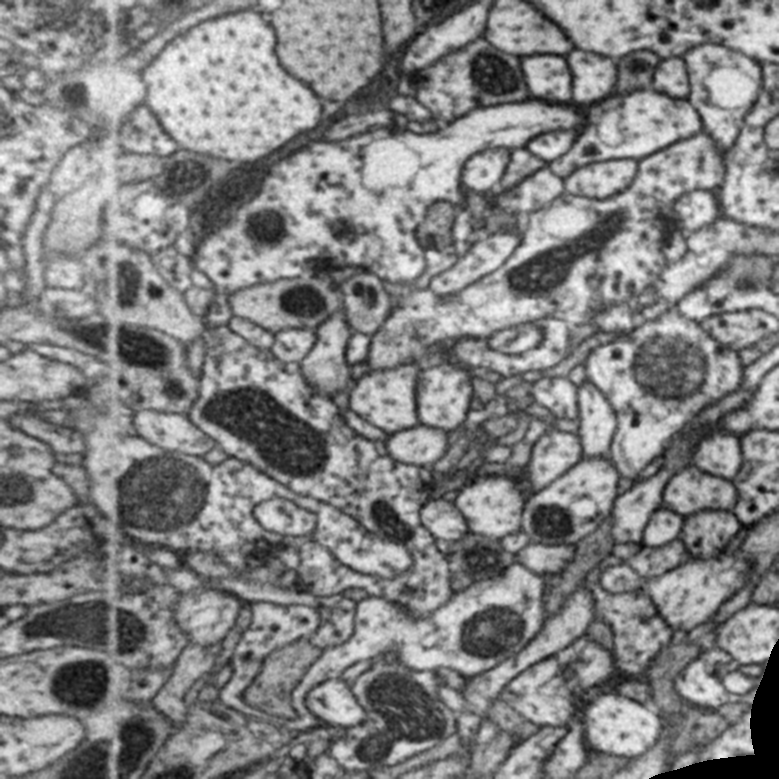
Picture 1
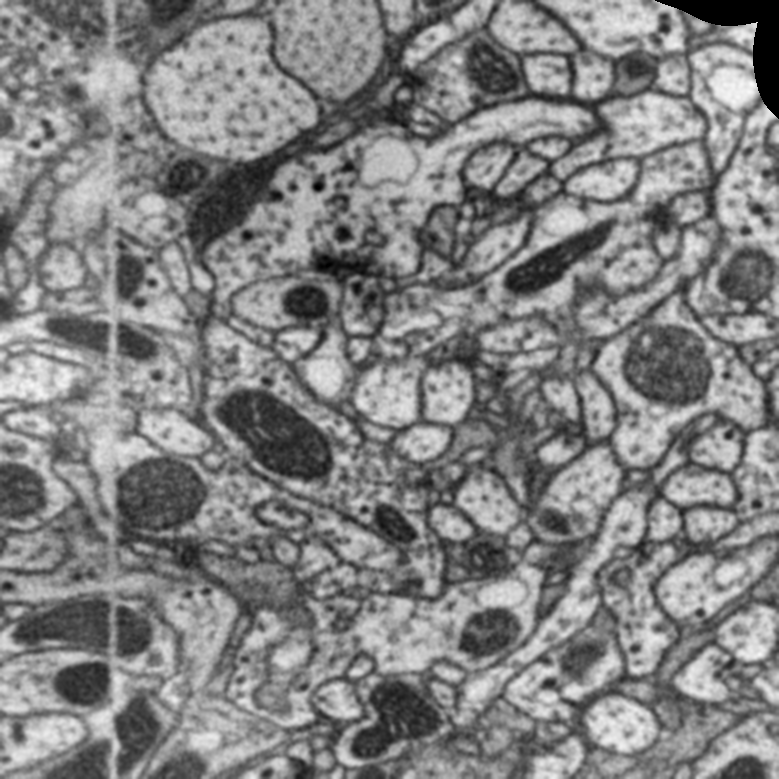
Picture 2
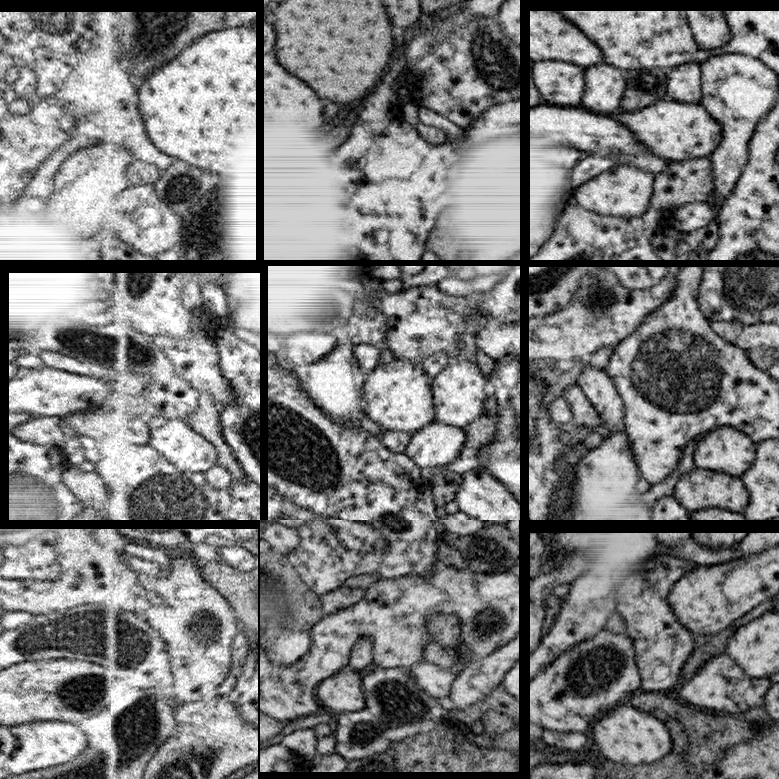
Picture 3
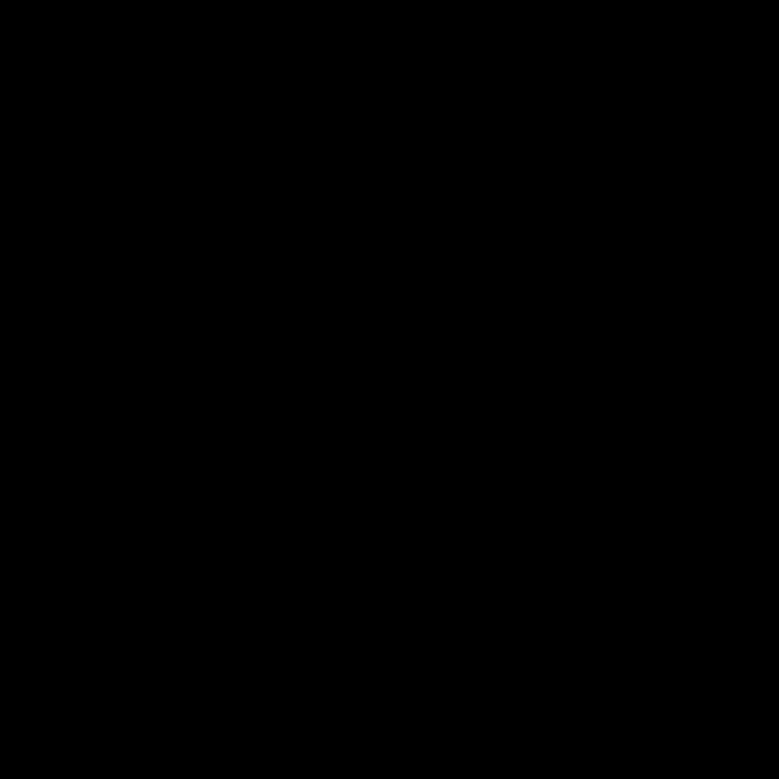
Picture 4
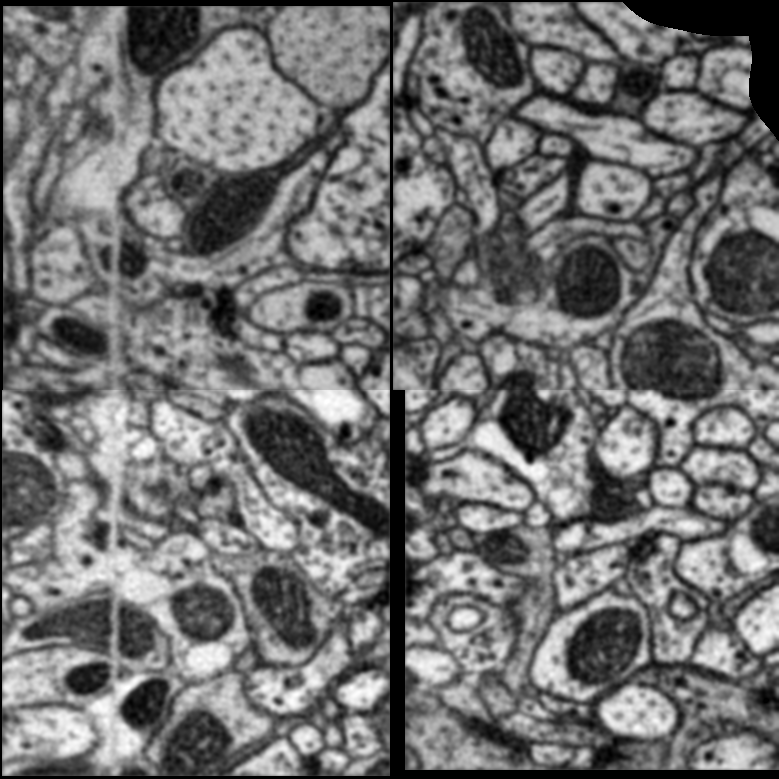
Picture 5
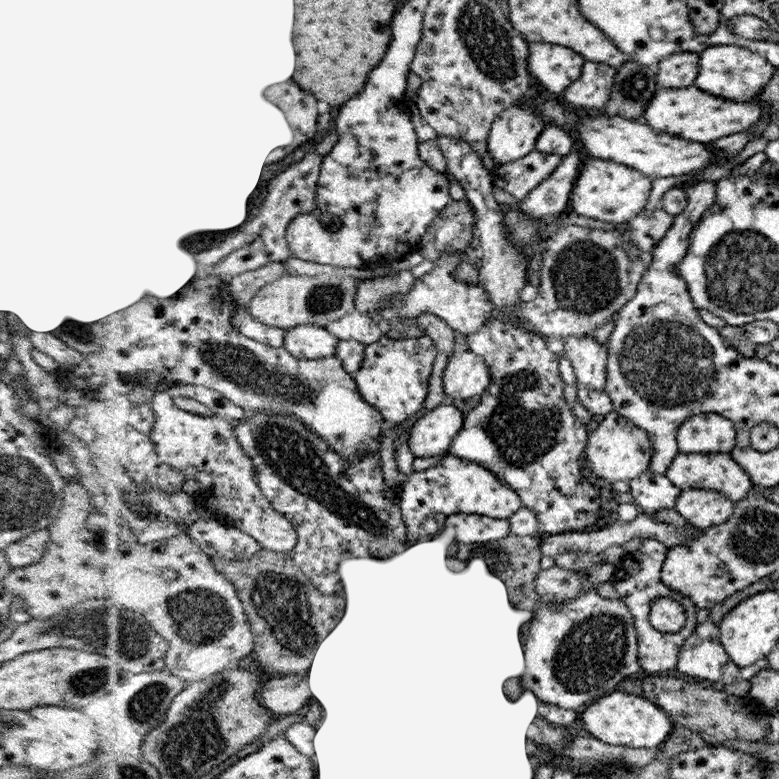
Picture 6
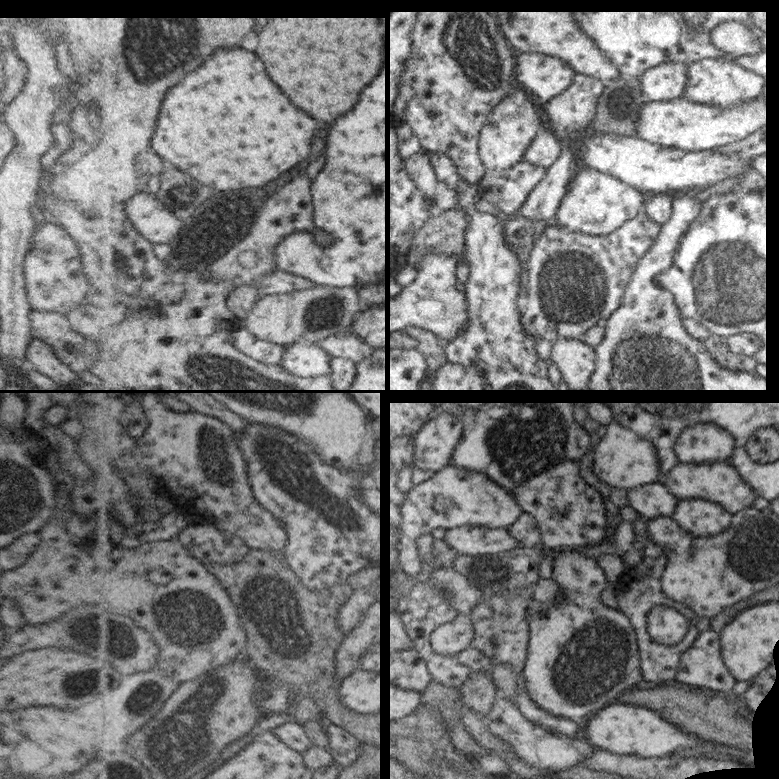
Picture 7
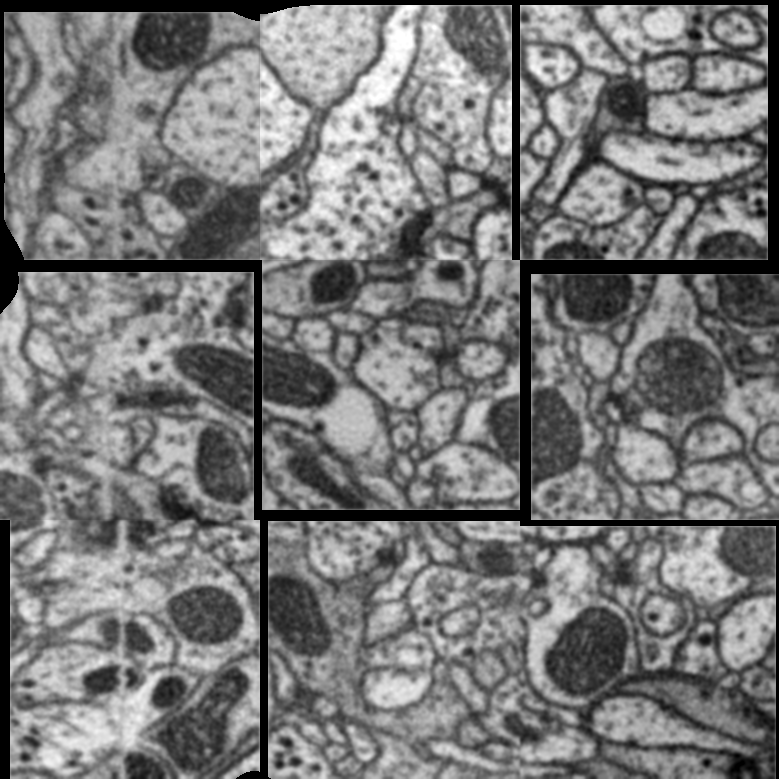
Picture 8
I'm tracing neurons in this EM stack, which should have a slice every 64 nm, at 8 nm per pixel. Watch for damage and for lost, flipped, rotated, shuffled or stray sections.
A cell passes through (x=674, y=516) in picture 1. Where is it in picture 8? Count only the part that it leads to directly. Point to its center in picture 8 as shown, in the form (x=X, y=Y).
(x=667, y=498)

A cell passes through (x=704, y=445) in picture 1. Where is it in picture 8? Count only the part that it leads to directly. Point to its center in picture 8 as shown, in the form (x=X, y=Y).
(x=712, y=440)

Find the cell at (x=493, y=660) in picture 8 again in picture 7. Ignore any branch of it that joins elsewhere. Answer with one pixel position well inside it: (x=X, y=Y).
(x=479, y=692)

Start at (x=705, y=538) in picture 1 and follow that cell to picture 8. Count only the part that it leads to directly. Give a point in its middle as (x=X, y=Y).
(x=709, y=512)

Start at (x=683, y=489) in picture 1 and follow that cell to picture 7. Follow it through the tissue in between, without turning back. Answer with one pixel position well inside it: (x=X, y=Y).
(x=719, y=482)

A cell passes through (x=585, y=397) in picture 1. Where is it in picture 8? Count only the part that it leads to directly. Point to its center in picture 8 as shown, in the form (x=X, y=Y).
(x=600, y=353)

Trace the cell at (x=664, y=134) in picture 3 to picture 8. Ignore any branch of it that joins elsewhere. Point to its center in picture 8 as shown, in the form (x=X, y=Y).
(x=693, y=115)

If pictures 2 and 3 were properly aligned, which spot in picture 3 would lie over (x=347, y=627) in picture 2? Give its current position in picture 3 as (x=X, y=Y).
(x=346, y=620)

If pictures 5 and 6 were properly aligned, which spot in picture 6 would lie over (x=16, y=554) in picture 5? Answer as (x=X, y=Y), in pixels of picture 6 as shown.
(x=14, y=557)

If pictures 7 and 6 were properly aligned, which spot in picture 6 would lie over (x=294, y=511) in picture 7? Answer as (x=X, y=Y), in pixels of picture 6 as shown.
(x=304, y=508)

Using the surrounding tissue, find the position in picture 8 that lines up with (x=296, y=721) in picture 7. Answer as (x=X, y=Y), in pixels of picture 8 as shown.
(x=314, y=719)

